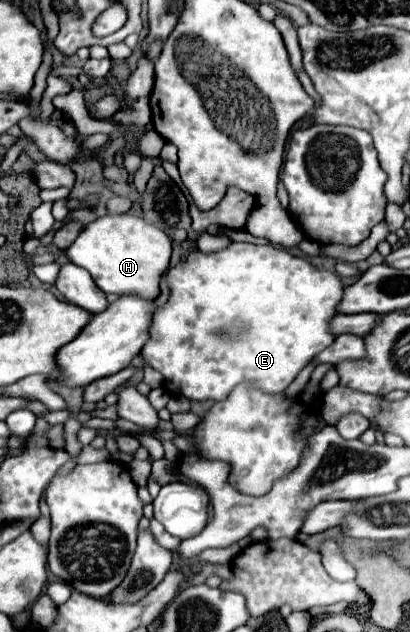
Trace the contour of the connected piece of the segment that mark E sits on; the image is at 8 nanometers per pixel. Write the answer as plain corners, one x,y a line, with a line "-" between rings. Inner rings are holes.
233,242
229,244
229,248
223,248
221,252
191,252
187,256
185,262
179,262
177,266
169,268
165,274
165,280
169,284
169,300
157,308
155,316
153,316
153,324
151,324
151,338
147,342
147,346
143,346
143,358
149,366
153,366
155,370
159,370
165,378
165,388
167,392
171,392
173,396
185,396
189,400
225,400
231,392
231,388
235,388
241,382
257,382
261,390
265,392
283,392
293,380
295,376
321,352
325,350
329,344
333,344
335,334
331,334
331,320
337,314
337,304
341,302
343,296
343,282
335,272
329,270
319,270
317,266
313,266
307,258
299,258
289,254
283,248
277,246
257,246
257,244
245,244
245,242

